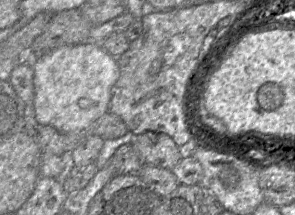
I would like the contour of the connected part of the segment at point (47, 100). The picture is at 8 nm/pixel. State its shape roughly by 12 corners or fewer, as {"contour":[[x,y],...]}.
{"contour":[[93,41],[32,60],[36,120],[108,112],[117,59]]}

